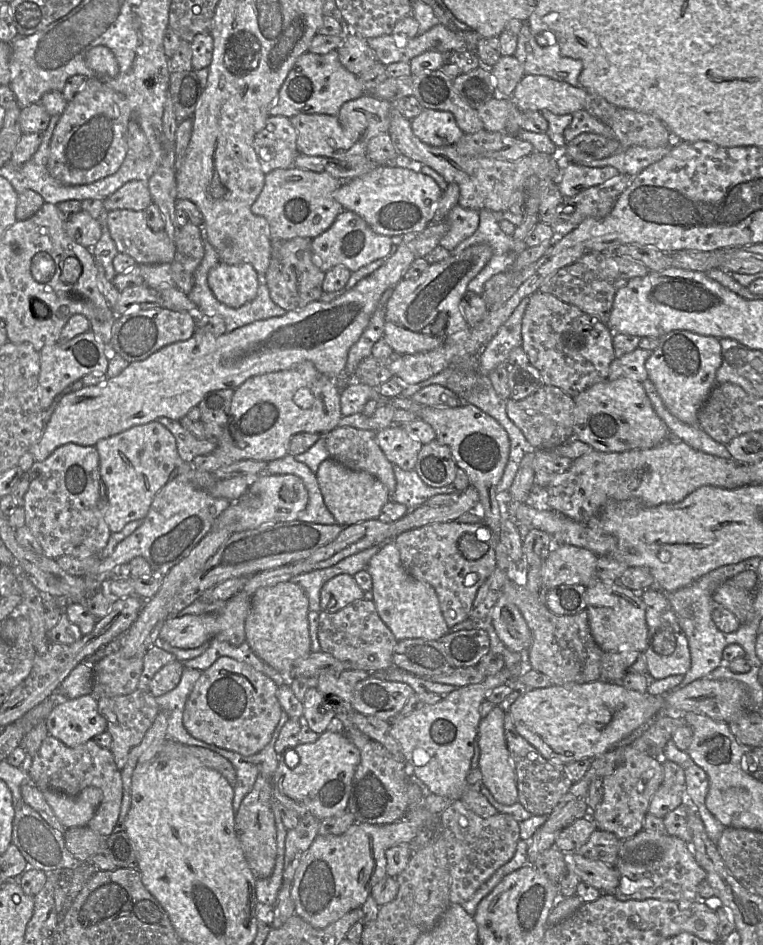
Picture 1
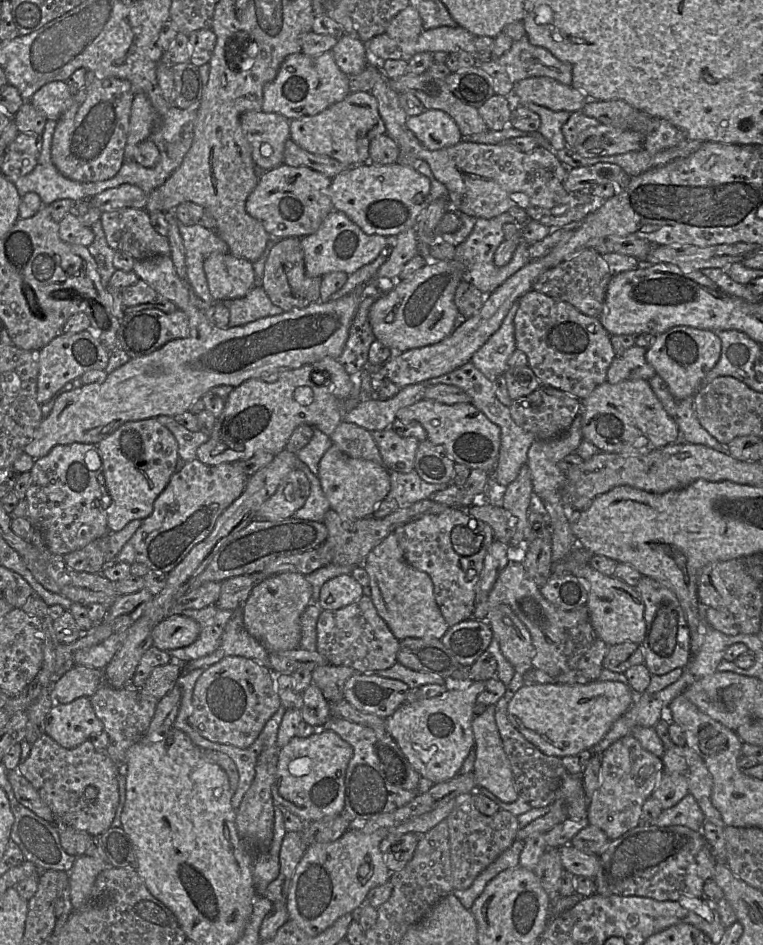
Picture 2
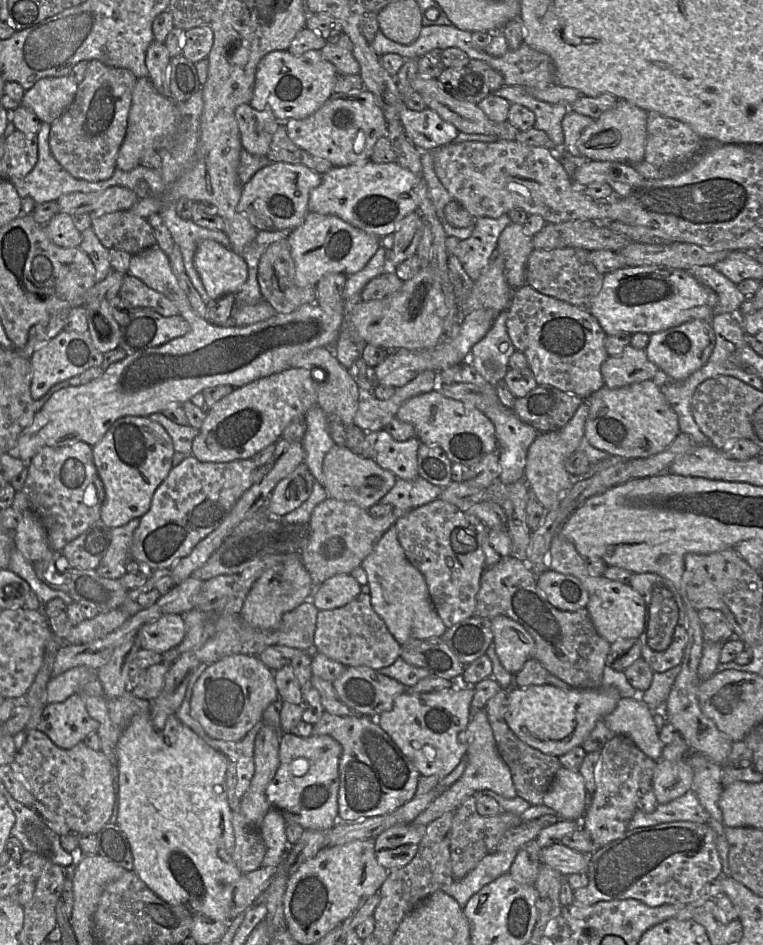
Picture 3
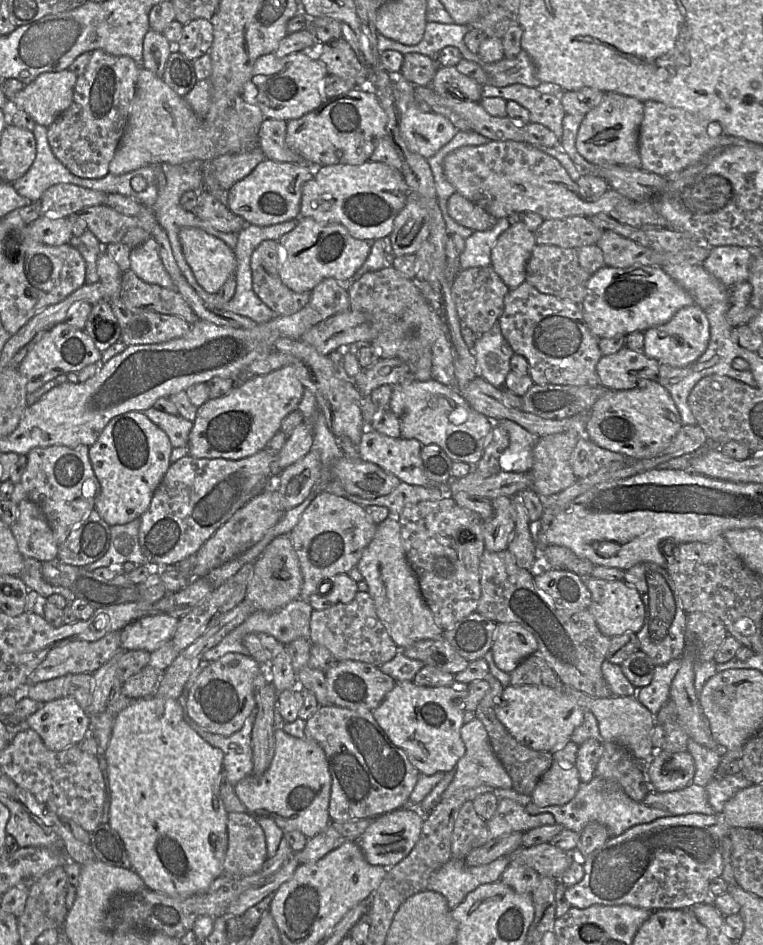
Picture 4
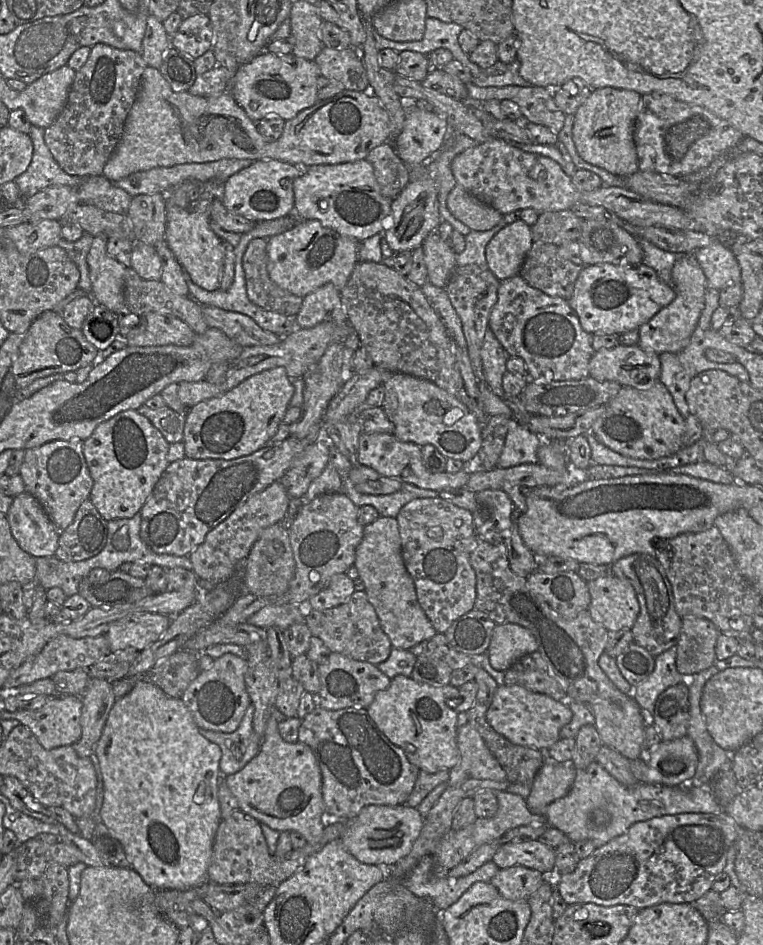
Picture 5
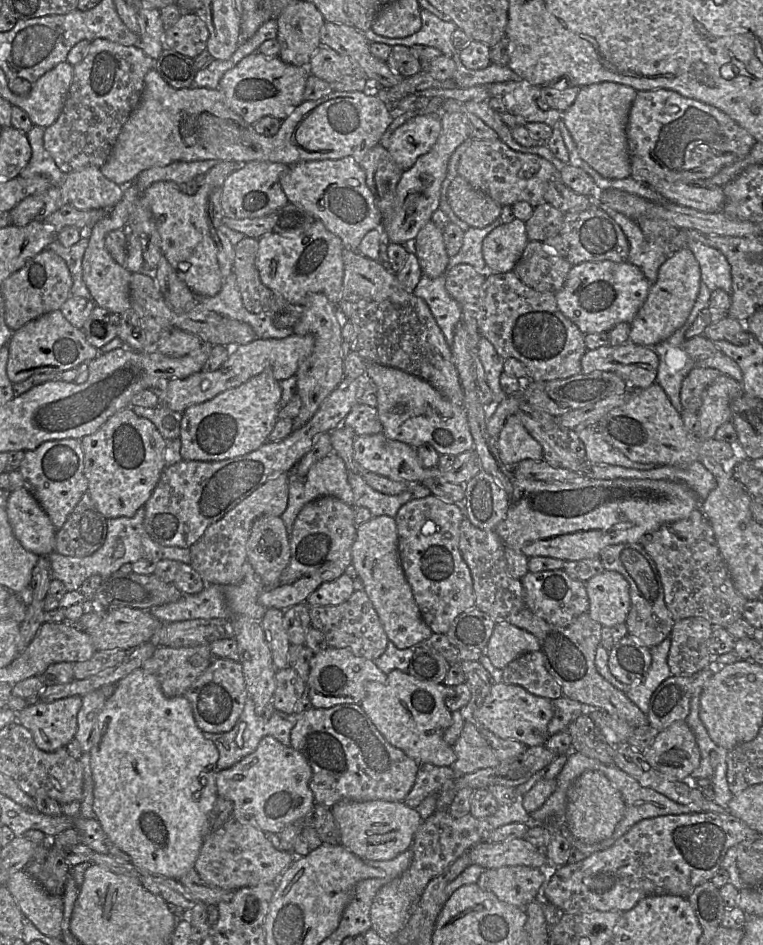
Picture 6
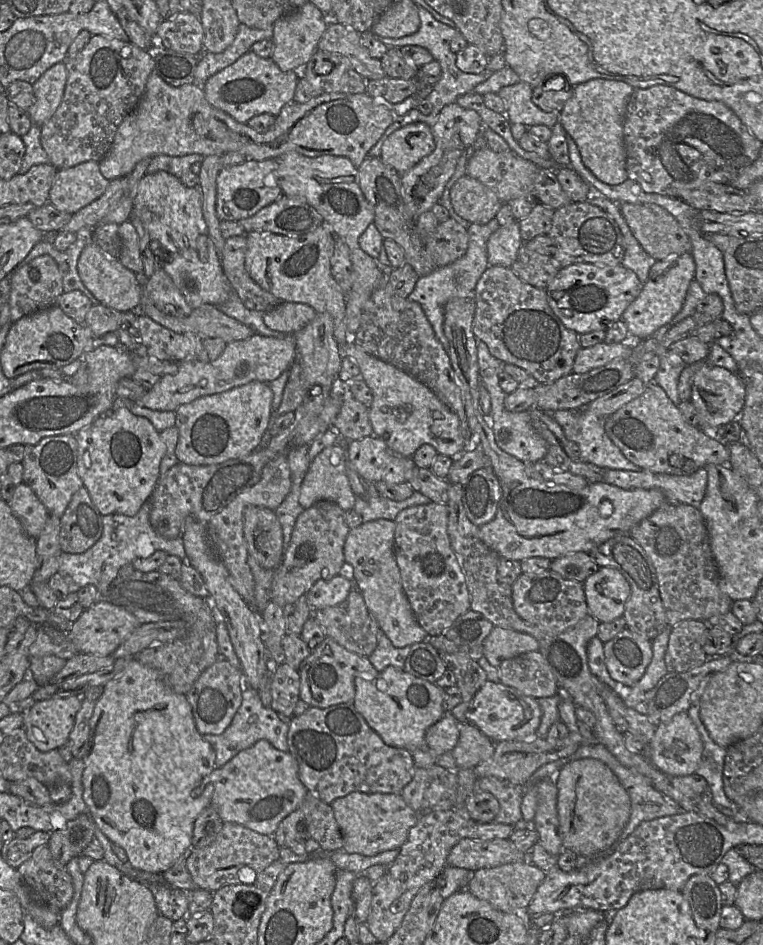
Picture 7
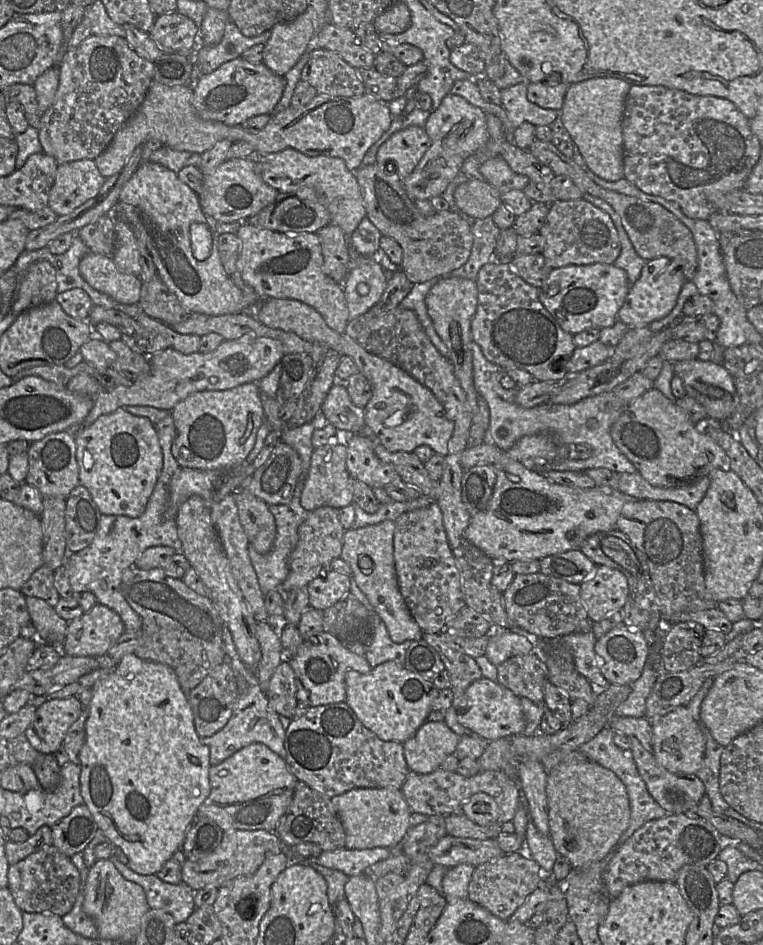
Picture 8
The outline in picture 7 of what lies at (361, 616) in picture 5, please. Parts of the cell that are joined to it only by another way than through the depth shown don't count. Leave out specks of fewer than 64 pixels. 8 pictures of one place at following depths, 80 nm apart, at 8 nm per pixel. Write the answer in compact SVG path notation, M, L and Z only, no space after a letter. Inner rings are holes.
M351 590L347 598L335 606L312 608L310 616L319 623L326 637L334 639L350 652L368 658L377 647L380 627L367 608L360 591Z

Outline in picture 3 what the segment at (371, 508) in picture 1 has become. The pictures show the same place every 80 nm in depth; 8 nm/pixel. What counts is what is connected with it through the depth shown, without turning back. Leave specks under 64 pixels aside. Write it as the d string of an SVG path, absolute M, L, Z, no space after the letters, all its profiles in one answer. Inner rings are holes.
M335 444L323 460L324 489L327 496L336 500L353 503L368 511L379 503L395 485L397 477L381 468L372 458L353 453L347 447Z

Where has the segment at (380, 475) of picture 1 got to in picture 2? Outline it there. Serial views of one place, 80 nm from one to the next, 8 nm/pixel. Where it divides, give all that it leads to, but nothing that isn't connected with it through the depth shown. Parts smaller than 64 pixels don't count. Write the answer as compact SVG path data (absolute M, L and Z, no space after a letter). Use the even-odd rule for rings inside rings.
M342 421L329 437L346 455L383 465L381 454L370 431L354 423Z

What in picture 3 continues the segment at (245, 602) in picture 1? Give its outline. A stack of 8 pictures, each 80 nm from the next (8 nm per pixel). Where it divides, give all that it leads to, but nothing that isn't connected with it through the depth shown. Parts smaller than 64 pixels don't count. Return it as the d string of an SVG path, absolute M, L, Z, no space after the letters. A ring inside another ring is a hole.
M166 614L144 624L135 635L140 648L163 654L176 648L185 637L185 623L181 614Z

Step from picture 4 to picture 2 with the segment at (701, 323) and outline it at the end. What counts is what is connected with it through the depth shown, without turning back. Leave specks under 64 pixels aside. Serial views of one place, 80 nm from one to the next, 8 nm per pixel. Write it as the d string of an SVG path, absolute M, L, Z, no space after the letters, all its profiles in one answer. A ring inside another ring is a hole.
M675 326L657 335L646 349L646 361L655 369L672 396L683 400L694 396L702 387L706 374L716 365L721 354L721 341L714 331Z

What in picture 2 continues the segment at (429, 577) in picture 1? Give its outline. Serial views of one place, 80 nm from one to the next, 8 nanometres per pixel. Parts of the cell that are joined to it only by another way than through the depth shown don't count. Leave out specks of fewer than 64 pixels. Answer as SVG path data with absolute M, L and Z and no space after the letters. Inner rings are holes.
M449 507L437 515L427 515L395 530L399 546L406 561L414 568L430 576L434 586L435 600L448 626L472 618L475 608L476 586L484 567L488 547L481 547L478 553L462 556L455 552L451 532L456 526L464 526L484 536L477 520L466 512L467 508Z

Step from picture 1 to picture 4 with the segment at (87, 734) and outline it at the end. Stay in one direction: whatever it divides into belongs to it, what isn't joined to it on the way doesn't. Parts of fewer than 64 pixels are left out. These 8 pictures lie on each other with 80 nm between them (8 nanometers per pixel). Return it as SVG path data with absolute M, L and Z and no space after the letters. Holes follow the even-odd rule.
M72 695L42 704L36 712L26 718L25 723L40 736L48 749L55 751L77 745L90 733L90 718Z

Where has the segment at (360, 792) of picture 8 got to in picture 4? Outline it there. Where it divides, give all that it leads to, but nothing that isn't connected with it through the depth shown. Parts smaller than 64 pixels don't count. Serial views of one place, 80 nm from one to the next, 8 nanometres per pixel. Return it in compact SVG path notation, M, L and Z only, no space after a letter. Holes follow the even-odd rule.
M407 805L371 820L370 825L357 840L369 864L389 869L408 856L420 838L425 821L425 817L415 807L417 806Z

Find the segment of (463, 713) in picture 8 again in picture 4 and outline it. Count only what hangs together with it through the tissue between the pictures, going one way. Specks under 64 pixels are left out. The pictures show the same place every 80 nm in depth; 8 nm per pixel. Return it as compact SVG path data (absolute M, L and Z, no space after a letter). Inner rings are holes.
M509 685L503 689L495 714L520 744L536 751L553 753L571 741L573 731L583 722L584 710L575 701L550 687Z

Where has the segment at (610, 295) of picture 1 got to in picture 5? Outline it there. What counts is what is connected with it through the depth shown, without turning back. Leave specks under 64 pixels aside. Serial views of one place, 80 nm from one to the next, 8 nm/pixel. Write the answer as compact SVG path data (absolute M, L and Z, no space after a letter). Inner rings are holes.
M533 242L521 265L519 276L528 285L547 295L568 300L573 295L582 268L563 258L558 246Z

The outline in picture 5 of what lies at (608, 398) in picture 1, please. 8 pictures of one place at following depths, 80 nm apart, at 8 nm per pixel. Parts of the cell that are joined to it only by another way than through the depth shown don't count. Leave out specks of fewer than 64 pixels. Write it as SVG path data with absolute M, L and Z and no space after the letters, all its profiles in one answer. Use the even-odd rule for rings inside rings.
M659 381L652 387L639 390L622 387L618 394L606 404L604 413L594 422L591 433L611 450L634 459L656 460L677 453L683 448L682 437L685 432L685 418L677 410L672 396Z

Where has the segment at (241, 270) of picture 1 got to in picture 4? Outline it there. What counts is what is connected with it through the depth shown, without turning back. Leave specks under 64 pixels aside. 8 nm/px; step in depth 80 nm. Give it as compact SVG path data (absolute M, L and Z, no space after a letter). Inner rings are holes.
M184 227L179 231L179 240L186 262L197 283L210 294L217 294L228 277L235 273L237 261L234 251L222 240L197 227Z

